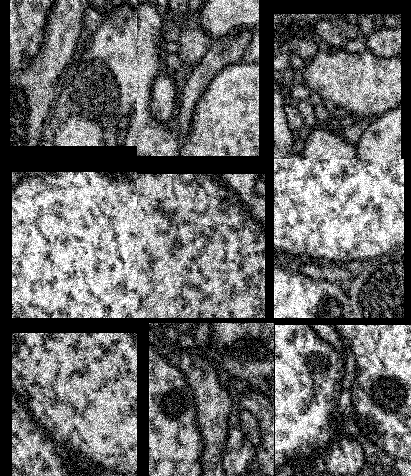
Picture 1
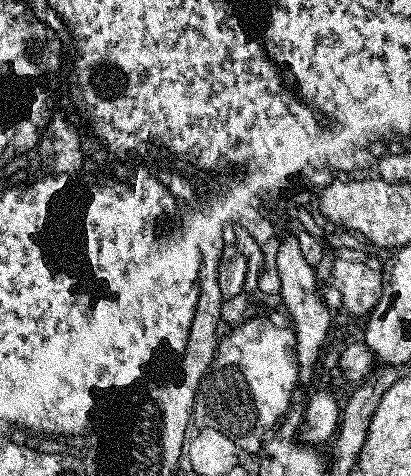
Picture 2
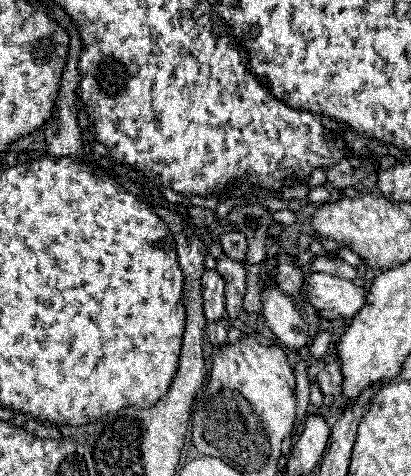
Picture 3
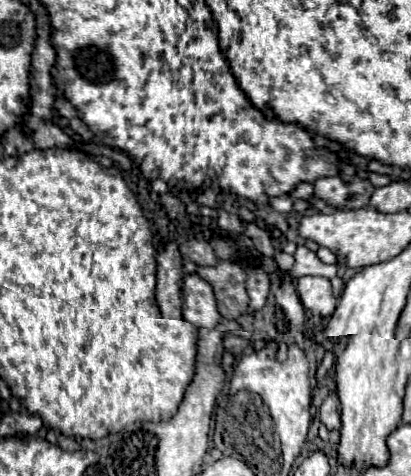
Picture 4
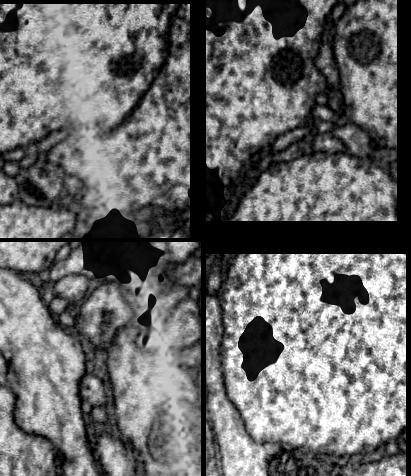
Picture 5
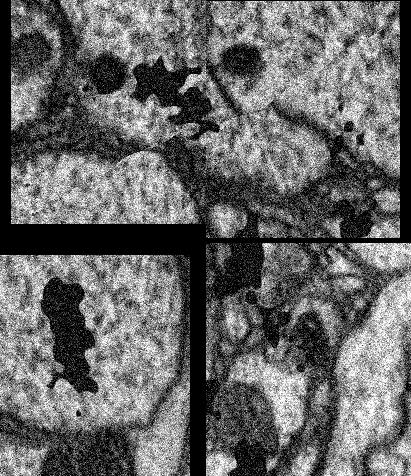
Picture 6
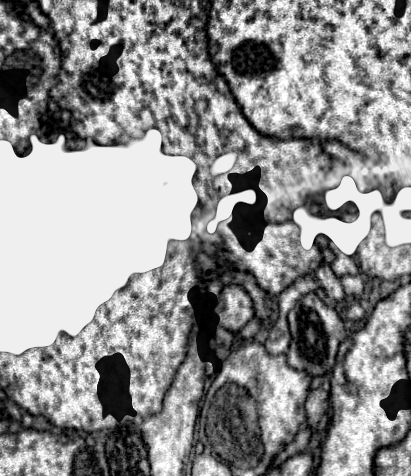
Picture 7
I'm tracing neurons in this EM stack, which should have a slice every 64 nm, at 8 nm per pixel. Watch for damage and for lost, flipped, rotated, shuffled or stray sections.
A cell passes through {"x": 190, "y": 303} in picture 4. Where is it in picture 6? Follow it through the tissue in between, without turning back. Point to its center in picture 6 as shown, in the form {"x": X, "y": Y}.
{"x": 233, "y": 326}

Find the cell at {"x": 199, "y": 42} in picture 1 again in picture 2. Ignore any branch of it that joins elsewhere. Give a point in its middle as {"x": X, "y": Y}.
{"x": 355, "y": 364}

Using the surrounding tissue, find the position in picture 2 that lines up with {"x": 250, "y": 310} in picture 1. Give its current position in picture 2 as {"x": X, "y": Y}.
{"x": 255, "y": 127}

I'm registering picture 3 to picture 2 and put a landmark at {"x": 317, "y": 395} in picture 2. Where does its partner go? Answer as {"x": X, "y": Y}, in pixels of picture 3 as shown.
{"x": 313, "y": 409}

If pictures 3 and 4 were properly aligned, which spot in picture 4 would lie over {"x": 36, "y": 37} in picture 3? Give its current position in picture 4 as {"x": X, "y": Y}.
{"x": 2, "y": 16}

